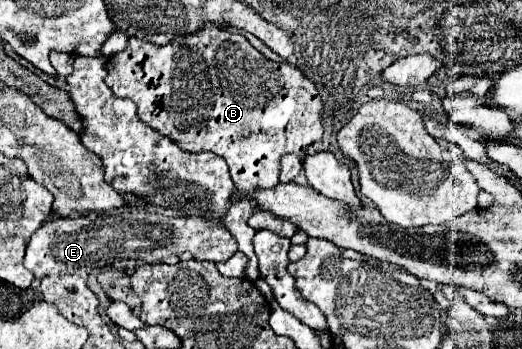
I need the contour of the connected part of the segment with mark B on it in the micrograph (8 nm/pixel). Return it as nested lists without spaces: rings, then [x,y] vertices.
[[[205,25],[203,29],[199,29],[197,33],[193,35],[185,35],[185,37],[179,37],[175,39],[173,43],[165,45],[165,47],[155,47],[153,43],[149,41],[139,41],[135,37],[131,37],[127,41],[127,47],[113,55],[111,59],[107,59],[107,77],[105,77],[105,83],[107,87],[113,91],[115,97],[123,97],[123,99],[131,99],[135,105],[137,105],[137,113],[141,117],[141,121],[145,121],[147,125],[151,125],[153,129],[157,129],[159,133],[163,133],[165,137],[169,137],[171,141],[175,141],[183,151],[187,153],[203,153],[203,151],[211,151],[219,157],[223,157],[229,165],[229,173],[231,173],[231,179],[235,183],[235,187],[239,191],[245,191],[245,189],[269,189],[269,187],[275,187],[279,183],[279,171],[281,171],[281,157],[287,155],[287,153],[295,153],[297,157],[305,157],[307,153],[307,147],[315,141],[319,141],[323,137],[323,123],[321,123],[321,111],[323,111],[323,101],[319,97],[319,91],[317,87],[313,85],[313,81],[305,79],[301,75],[301,71],[297,67],[291,67],[287,63],[273,63],[269,61],[267,57],[263,57],[255,47],[251,47],[251,43],[239,35],[239,33],[229,33],[227,29],[217,29],[215,25]]]

